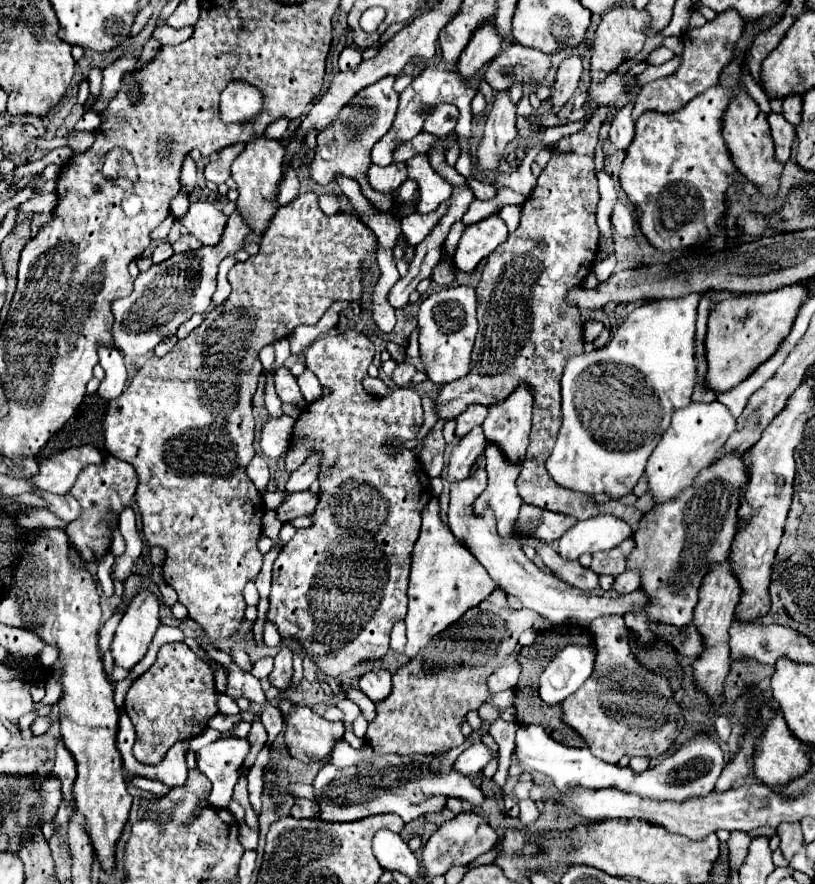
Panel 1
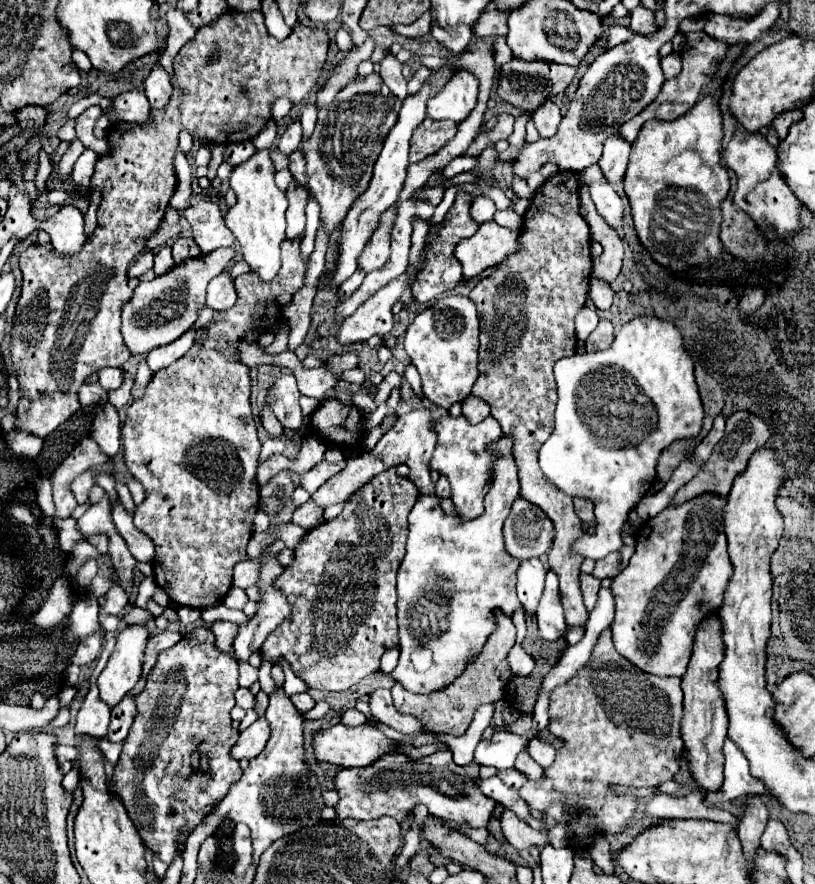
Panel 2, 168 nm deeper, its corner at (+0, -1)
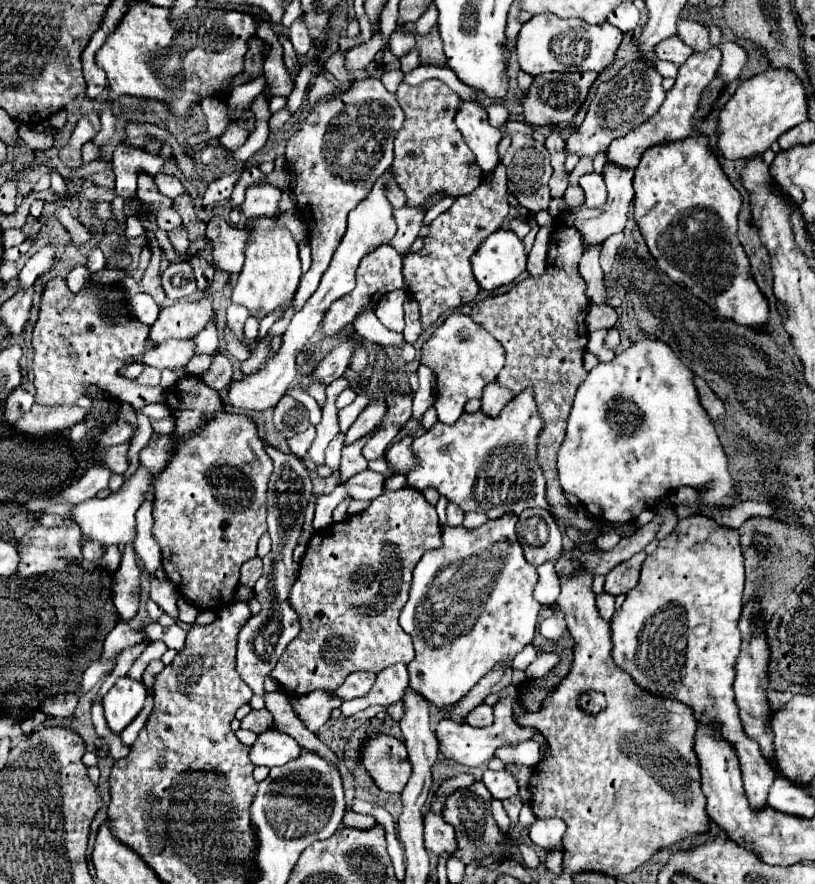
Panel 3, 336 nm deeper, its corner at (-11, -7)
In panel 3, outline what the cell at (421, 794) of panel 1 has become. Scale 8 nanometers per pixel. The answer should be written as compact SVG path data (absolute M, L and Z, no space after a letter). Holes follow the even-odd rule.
M475 782L473 786L469 786L469 792L455 790L445 802L443 816L455 828L455 838L459 842L459 854L455 854L455 858L459 858L465 866L475 860L481 860L477 862L479 868L487 868L497 860L507 860L513 856L511 838L499 830L497 822L491 816L491 792L485 788L483 782Z

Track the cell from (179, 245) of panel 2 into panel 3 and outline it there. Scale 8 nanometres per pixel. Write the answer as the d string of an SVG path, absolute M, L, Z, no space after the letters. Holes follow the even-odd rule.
M195 256L195 258L191 258L189 260L189 264L193 266L193 270L195 270L195 278L197 278L197 290L205 290L209 284L211 284L211 280L213 280L213 274L215 274L215 268L205 260L205 258L201 258L201 256Z

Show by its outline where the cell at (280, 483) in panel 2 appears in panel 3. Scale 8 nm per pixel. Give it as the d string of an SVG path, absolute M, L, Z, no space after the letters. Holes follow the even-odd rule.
M263 440L263 446L275 464L275 470L269 480L269 490L267 490L267 508L269 508L267 524L269 524L269 536L271 536L273 548L263 558L263 576L257 580L257 584L253 588L255 598L261 602L263 610L241 628L239 644L237 644L237 672L239 672L241 680L257 696L265 696L265 688L263 688L265 676L273 670L273 666L277 664L285 646L301 630L299 618L295 614L295 610L289 606L287 596L289 596L291 584L295 582L293 576L299 568L293 562L293 548L297 546L299 536L301 536L305 506L309 500L309 490L311 490L311 474L301 458L297 458L291 452L283 452L281 448L277 448L265 440Z

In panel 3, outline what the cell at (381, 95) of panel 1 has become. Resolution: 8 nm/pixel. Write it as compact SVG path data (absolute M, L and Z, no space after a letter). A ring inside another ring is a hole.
M371 78L351 84L345 92L339 92L333 98L319 100L301 120L299 130L289 138L285 148L291 174L289 190L297 198L297 212L307 222L313 264L309 272L301 276L291 310L273 324L269 336L283 334L291 316L301 310L317 290L319 280L329 268L343 238L343 230L347 230L347 214L367 198L375 180L389 170L393 162L393 138L403 126L403 120L405 114L397 104L395 94L387 92L379 80Z

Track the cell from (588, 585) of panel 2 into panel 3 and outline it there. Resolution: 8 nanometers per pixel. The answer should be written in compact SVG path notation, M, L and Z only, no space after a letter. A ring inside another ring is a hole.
M599 594L597 596L597 608L599 608L599 614L601 614L601 618L603 620L611 620L611 616L613 616L613 612L615 612L615 598L611 596L611 594Z

